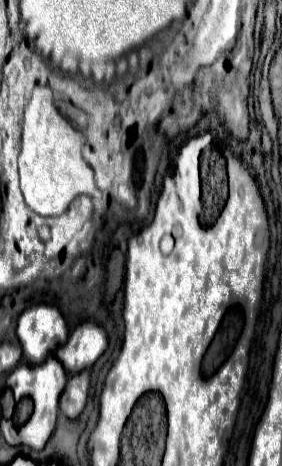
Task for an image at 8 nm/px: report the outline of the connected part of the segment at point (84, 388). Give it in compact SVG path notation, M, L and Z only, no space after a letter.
M80 371L76 375L68 375L66 387L62 391L60 397L60 411L70 417L76 419L88 399L88 385L90 385L90 373L88 371Z

